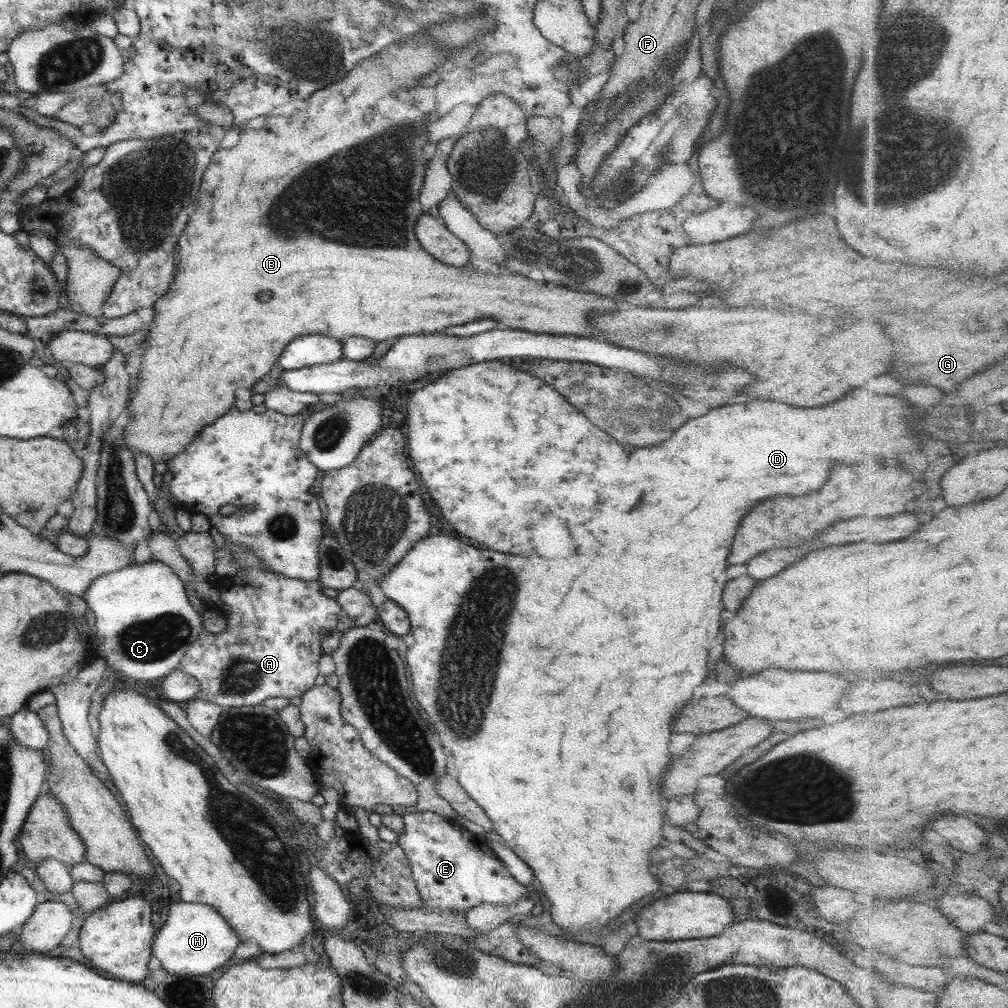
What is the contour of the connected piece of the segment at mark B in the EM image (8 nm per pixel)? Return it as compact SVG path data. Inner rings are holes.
M477 11L466 17L457 17L445 21L443 24L432 26L427 34L431 38L439 40L439 42L423 44L423 40L421 40L421 44L415 44L415 38L411 40L411 37L407 37L402 42L391 44L387 50L381 50L379 54L359 62L355 68L347 72L347 76L344 76L335 84L330 84L325 88L321 88L321 90L312 92L307 98L306 110L294 110L291 115L275 115L273 117L267 115L262 128L259 128L259 130L241 129L240 141L233 148L218 149L211 156L211 163L207 165L207 169L200 180L199 197L197 197L199 200L193 200L195 202L195 212L192 212L189 216L189 222L179 235L176 244L178 246L176 252L179 255L177 258L179 264L175 268L174 279L167 292L159 300L156 300L151 308L154 311L152 329L148 333L150 339L145 339L145 342L148 341L149 347L143 351L144 354L140 359L134 358L139 361L140 365L138 373L134 375L135 381L130 387L130 399L127 401L127 407L125 407L129 421L121 422L124 430L124 438L122 439L132 454L145 453L152 459L159 458L164 462L175 453L182 451L193 440L197 432L211 424L211 422L215 422L217 418L234 407L233 390L236 388L252 389L260 377L266 375L277 362L282 348L298 336L320 334L339 341L346 337L356 336L368 338L373 342L385 342L385 340L396 340L405 335L431 335L441 332L444 328L459 326L479 319L493 319L498 324L502 323L509 329L513 328L519 331L546 335L589 337L598 334L588 324L588 318L591 315L603 311L615 311L622 307L622 305L618 306L613 300L592 292L581 293L564 286L547 283L537 284L523 272L510 274L490 272L480 268L474 270L472 268L451 267L434 260L418 243L414 228L417 217L422 214L418 199L424 181L425 167L427 166L425 158L423 158L423 152L421 152L423 144L427 144L427 140L423 140L423 136L427 136L427 132L423 132L423 116L425 114L419 112L415 108L415 104L403 102L395 96L399 92L411 90L417 82L421 82L437 66L441 66L443 60L449 60L451 52L459 50L460 47L472 42L478 34L493 30L494 26L496 24L493 16L483 11ZM409 156L421 168L409 168ZM259 292L269 292L269 296L267 298L257 296Z

